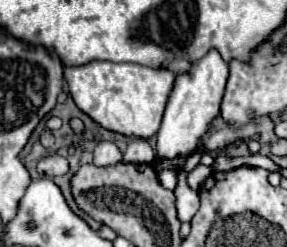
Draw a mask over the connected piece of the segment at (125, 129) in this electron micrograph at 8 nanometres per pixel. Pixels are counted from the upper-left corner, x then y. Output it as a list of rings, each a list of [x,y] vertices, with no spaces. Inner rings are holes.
[[[91,61],[81,67],[65,67],[67,83],[75,105],[95,123],[113,133],[149,139],[157,135],[167,97],[175,87],[175,75],[167,69],[151,69],[135,63]]]

